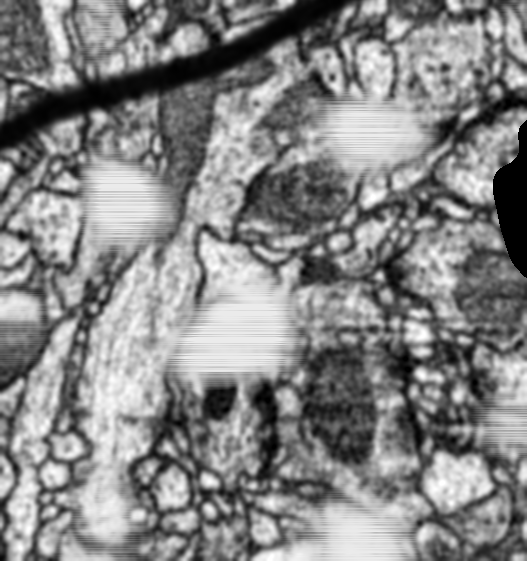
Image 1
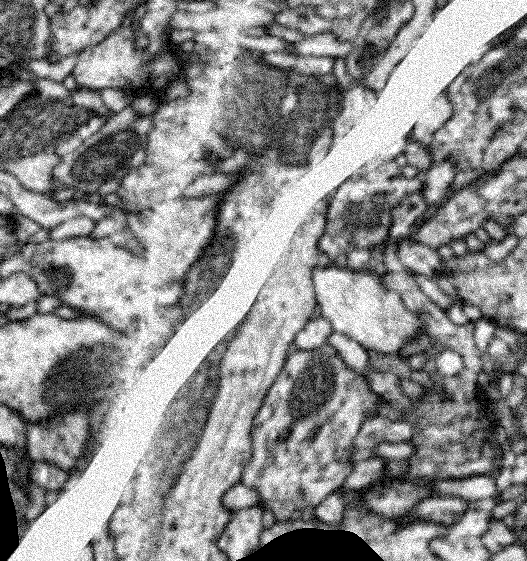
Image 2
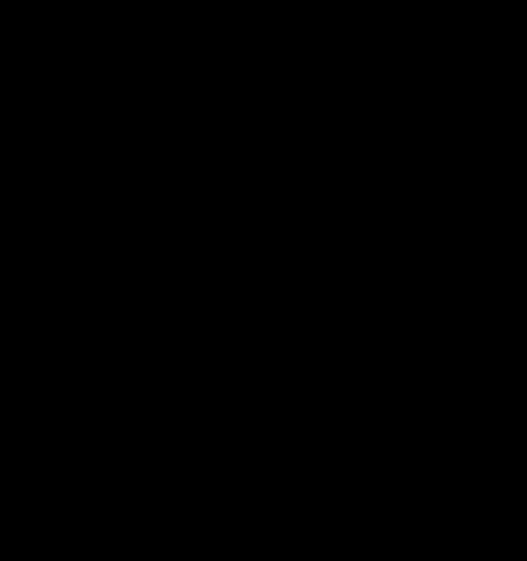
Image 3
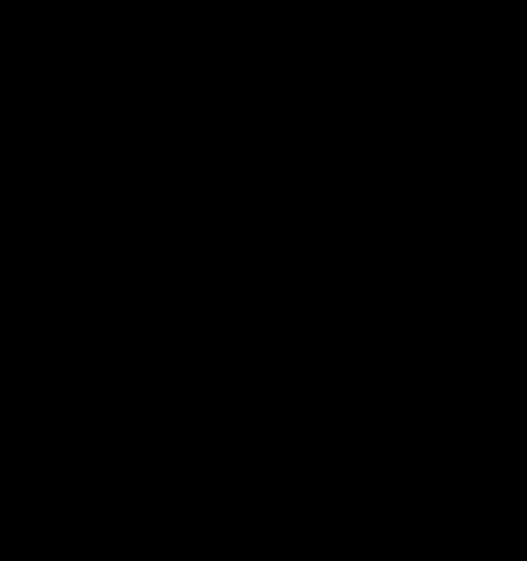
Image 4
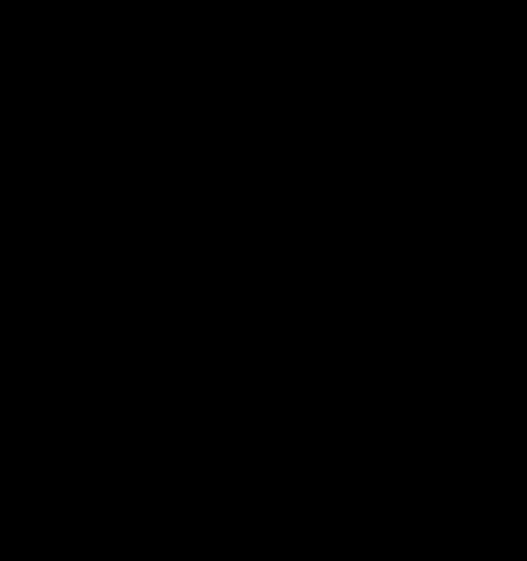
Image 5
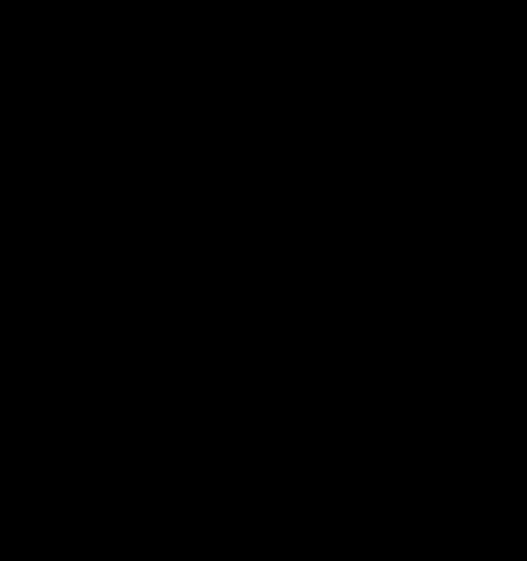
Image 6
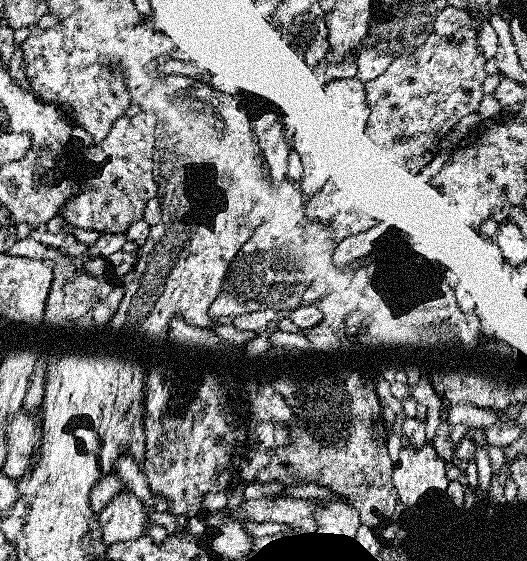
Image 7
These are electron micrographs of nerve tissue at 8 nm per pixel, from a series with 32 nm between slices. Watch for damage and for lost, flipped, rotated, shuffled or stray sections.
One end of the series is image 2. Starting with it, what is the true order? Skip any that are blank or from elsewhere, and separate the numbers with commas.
2, 7, 1

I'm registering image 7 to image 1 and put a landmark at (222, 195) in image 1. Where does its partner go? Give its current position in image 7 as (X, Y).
(206, 272)

